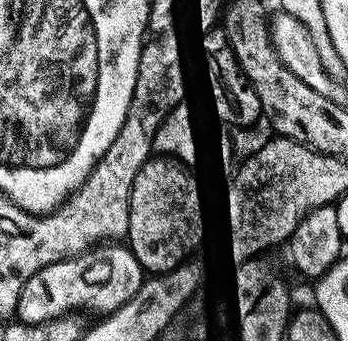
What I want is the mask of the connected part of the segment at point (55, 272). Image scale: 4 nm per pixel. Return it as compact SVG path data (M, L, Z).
M107 243L94 251L80 253L68 261L58 261L37 271L37 275L25 283L19 296L18 320L32 325L72 311L96 309L99 315L108 315L121 307L137 295L145 280L145 270L130 248L123 246L122 249L119 245L122 244Z

